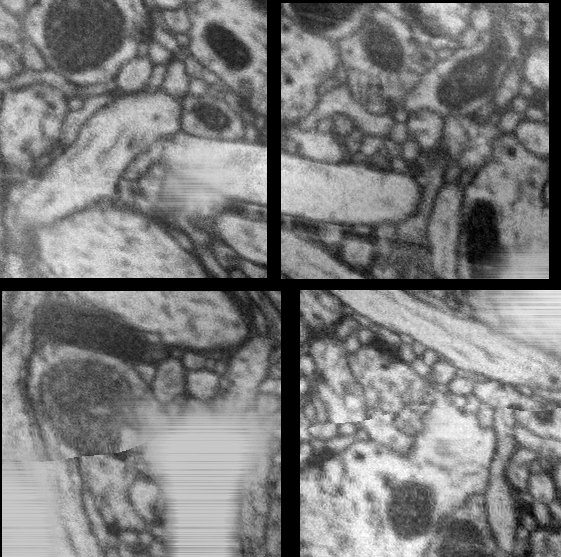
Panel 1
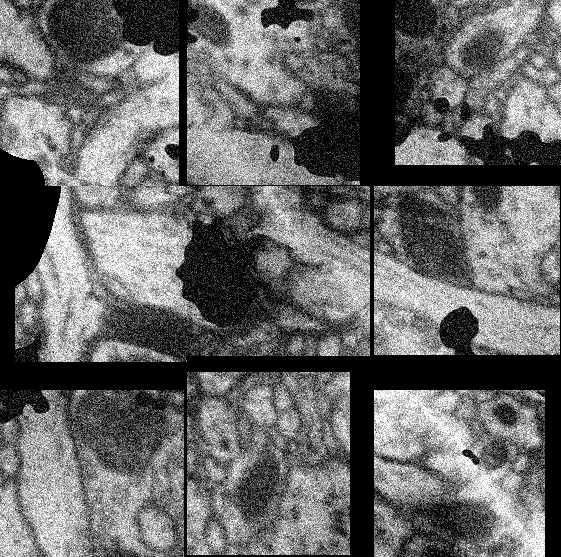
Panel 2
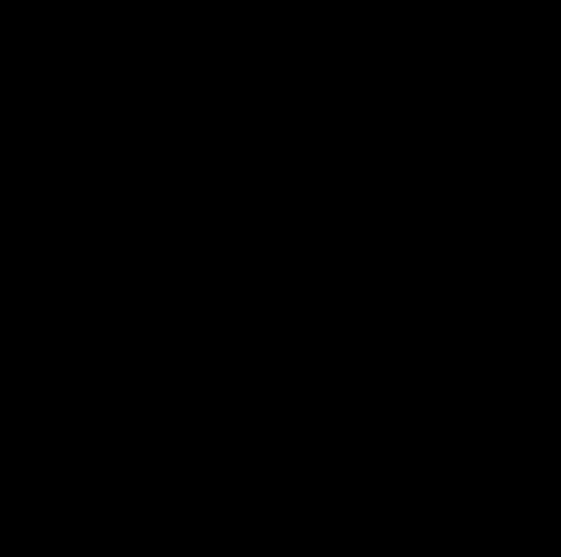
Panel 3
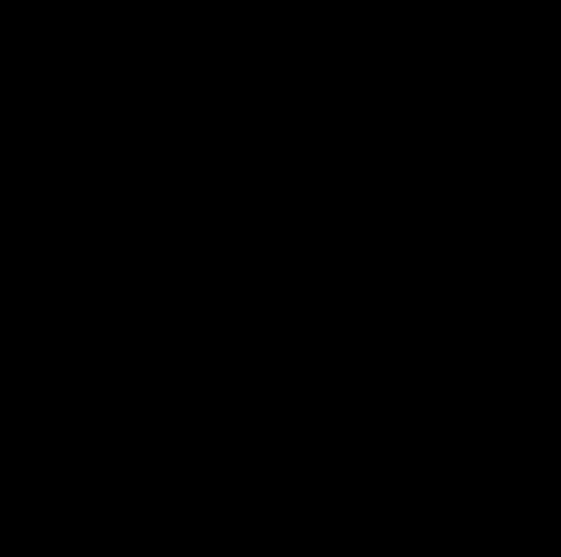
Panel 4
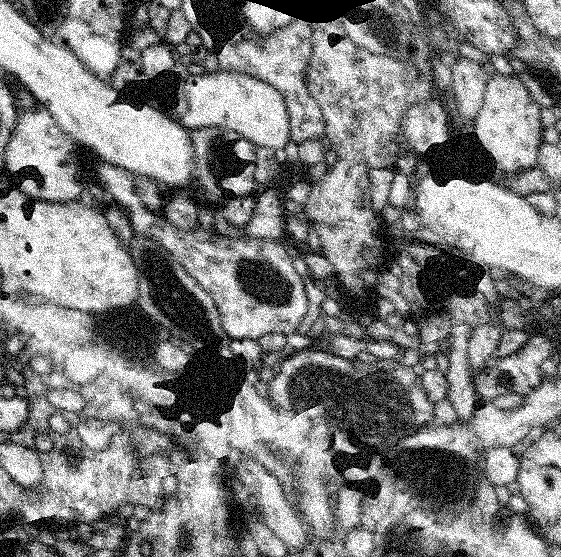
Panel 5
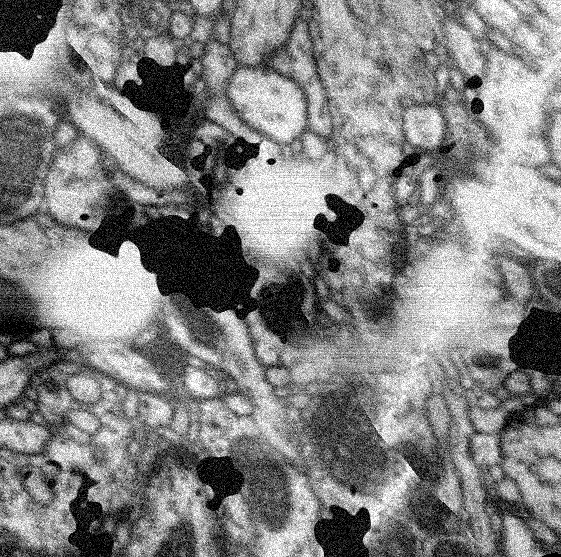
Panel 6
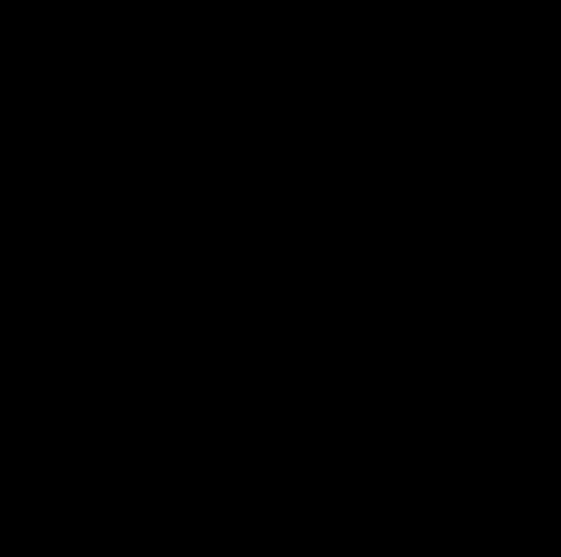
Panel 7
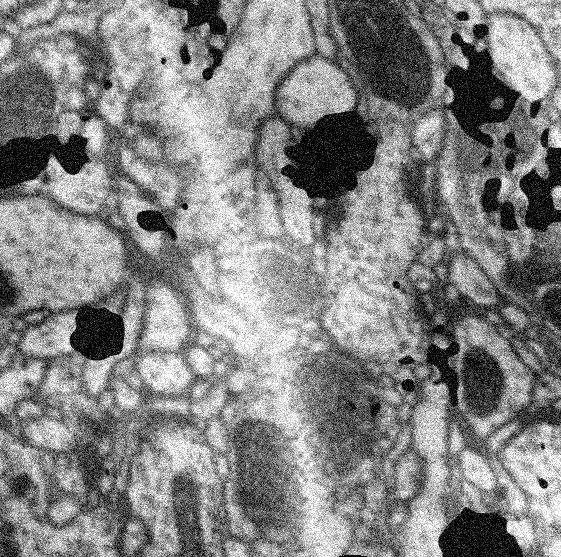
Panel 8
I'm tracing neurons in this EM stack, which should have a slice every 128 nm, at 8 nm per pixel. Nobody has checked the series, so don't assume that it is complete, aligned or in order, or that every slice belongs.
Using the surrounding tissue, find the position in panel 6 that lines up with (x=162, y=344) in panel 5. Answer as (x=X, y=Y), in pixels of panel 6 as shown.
(x=193, y=373)

